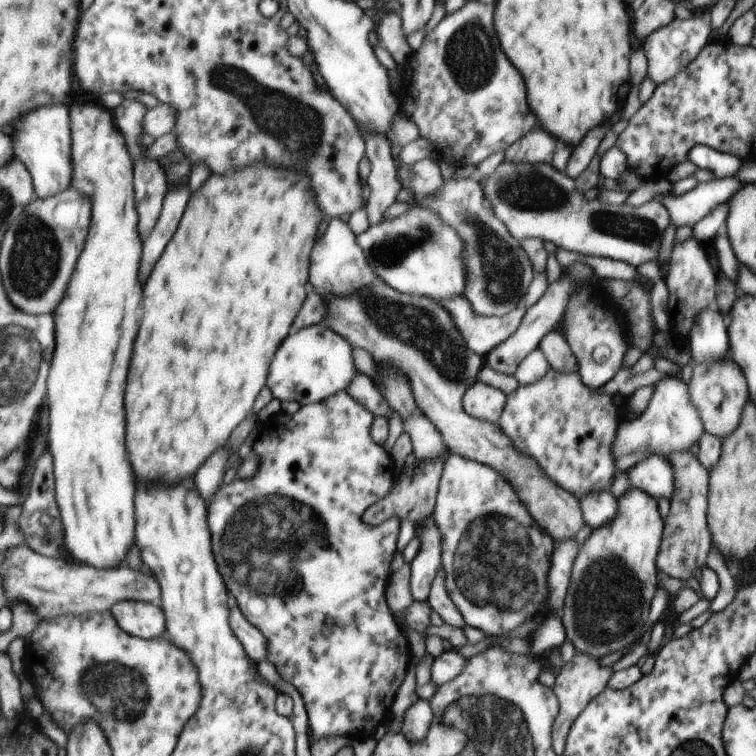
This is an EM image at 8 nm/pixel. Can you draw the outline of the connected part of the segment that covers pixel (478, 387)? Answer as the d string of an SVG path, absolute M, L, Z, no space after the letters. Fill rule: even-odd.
M479 381L467 387L462 397L463 410L475 420L497 425L505 406L505 394L499 389Z

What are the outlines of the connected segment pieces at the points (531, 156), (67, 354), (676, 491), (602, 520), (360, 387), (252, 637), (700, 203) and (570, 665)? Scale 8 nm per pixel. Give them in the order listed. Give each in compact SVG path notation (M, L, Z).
M536 126L531 128L527 135L506 148L503 159L505 162L547 162L550 164L551 155L558 145L551 134L547 134L543 128Z
M75 102L71 108L71 126L73 126L73 164L75 164L75 178L73 178L73 188L91 194L91 200L95 200L95 220L91 226L91 240L87 242L87 252L83 254L83 260L79 260L79 272L75 272L75 280L71 280L71 288L67 288L67 300L59 304L59 312L55 312L55 322L59 324L59 348L55 350L53 358L53 368L49 376L51 392L49 392L49 402L51 402L51 454L55 456L55 486L57 486L57 496L59 496L59 508L63 512L63 530L65 530L65 544L67 550L73 554L73 558L81 564L87 566L97 566L97 568L117 568L125 562L125 558L131 552L131 546L135 542L135 528L137 528L137 518L135 518L135 476L133 468L127 458L125 450L125 386L127 386L127 370L133 354L133 344L139 332L139 318L143 316L143 286L139 284L139 264L141 264L141 254L143 254L143 242L137 232L137 208L135 208L135 188L133 188L133 158L127 150L123 134L115 128L111 112L103 110L97 104L81 104Z
M689 450L671 452L663 456L673 468L673 494L663 527L662 546L659 548L658 567L661 574L677 580L695 578L695 571L703 570L705 558L711 546L711 534L707 528L708 471L699 464Z
M591 492L581 498L579 510L583 513L583 520L591 529L599 528L601 524L607 524L615 518L618 504L616 498L608 492Z
M357 372L345 392L376 417L389 416L392 410L390 406L387 406L387 402L375 392L372 381L365 374Z
M235 604L235 634L239 637L241 644L245 647L247 654L256 663L268 660L269 657L269 640L250 620L243 614L238 604Z
M737 178L713 180L697 184L691 190L672 197L670 194L655 194L653 200L661 202L669 215L669 224L675 228L691 226L701 220L711 208L729 200L743 184Z
M575 651L571 659L562 665L559 674L554 675L552 688L555 688L555 692L559 692L559 724L555 724L555 748L564 748L567 733L573 726L573 721L585 710L587 704L601 694L611 674L613 674L611 666L601 666L599 660L595 660L593 656Z

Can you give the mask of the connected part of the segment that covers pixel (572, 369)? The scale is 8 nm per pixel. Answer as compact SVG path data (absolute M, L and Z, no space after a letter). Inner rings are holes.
M550 330L539 340L537 347L543 352L543 356L547 358L550 368L555 370L555 372L578 374L575 356L571 354L569 344L565 342L559 330Z

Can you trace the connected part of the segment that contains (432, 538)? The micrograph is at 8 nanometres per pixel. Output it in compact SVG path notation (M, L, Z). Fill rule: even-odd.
M432 514L414 523L413 536L417 536L421 544L410 562L408 585L415 602L426 602L431 582L441 566L441 537Z

